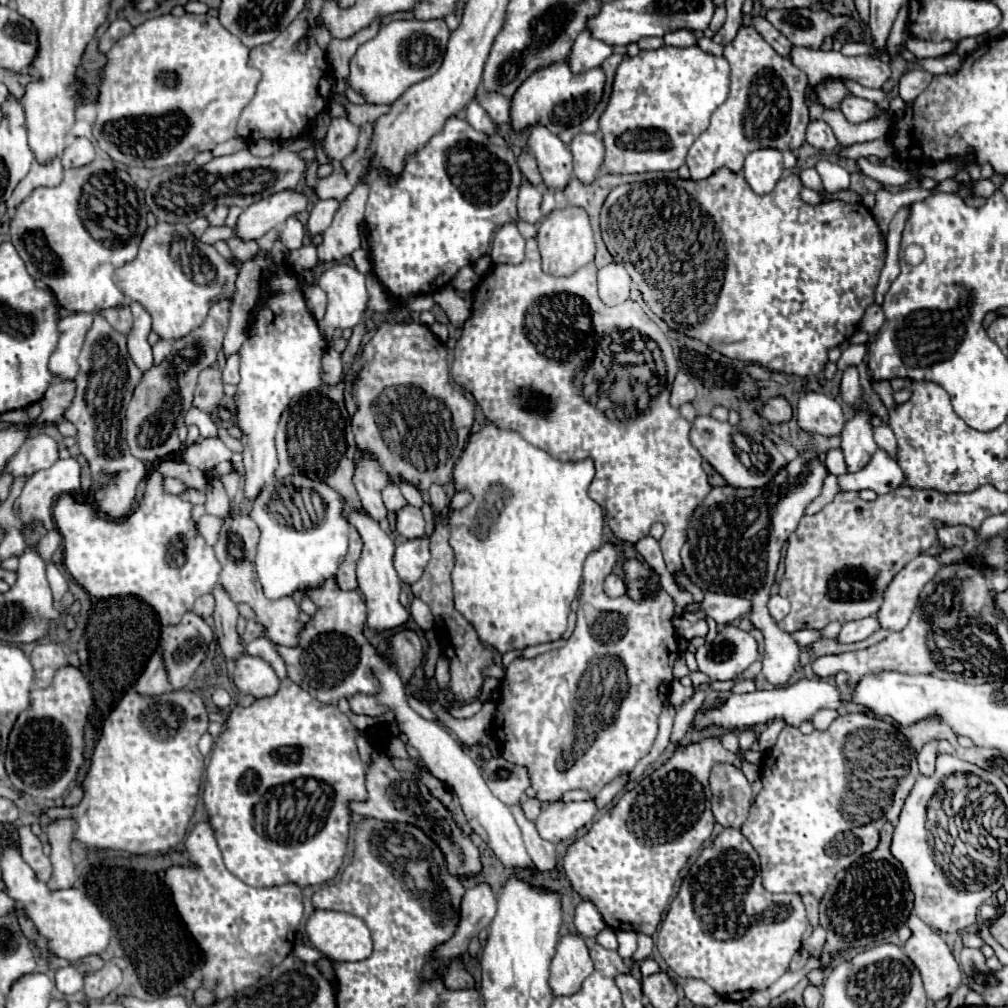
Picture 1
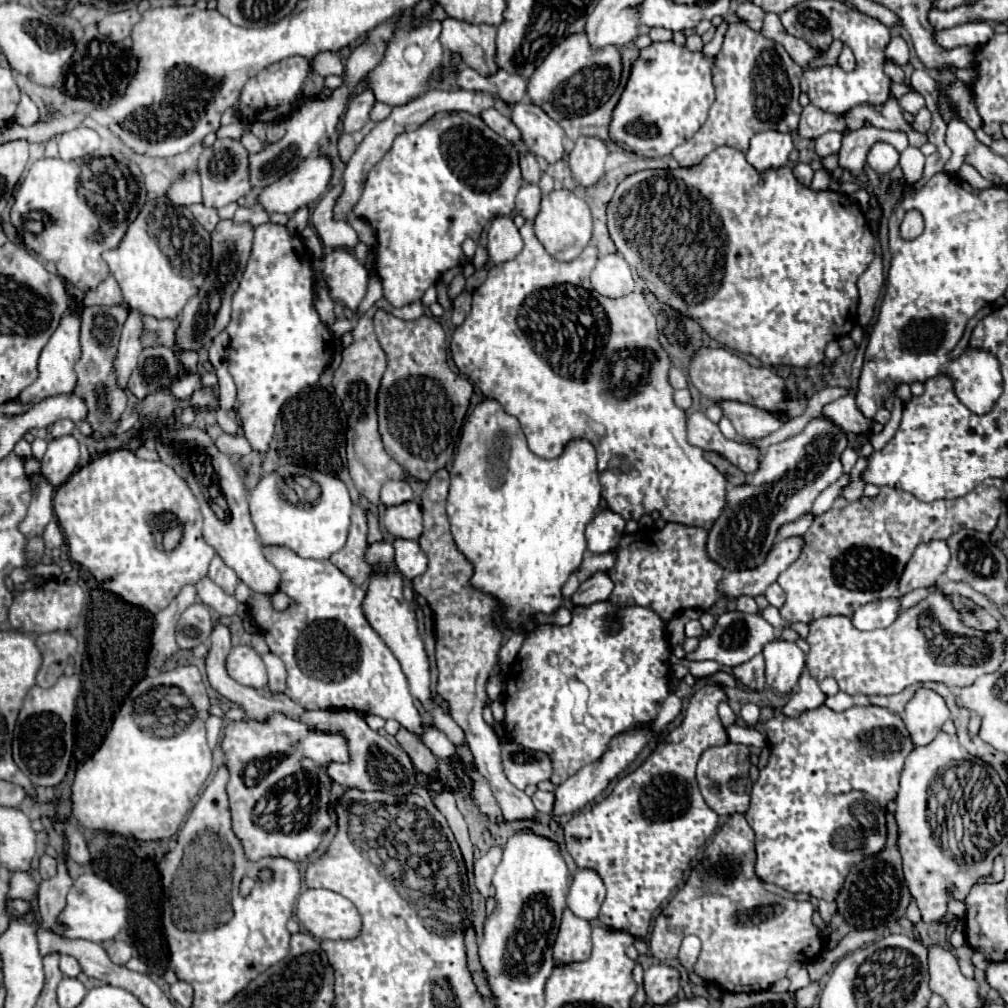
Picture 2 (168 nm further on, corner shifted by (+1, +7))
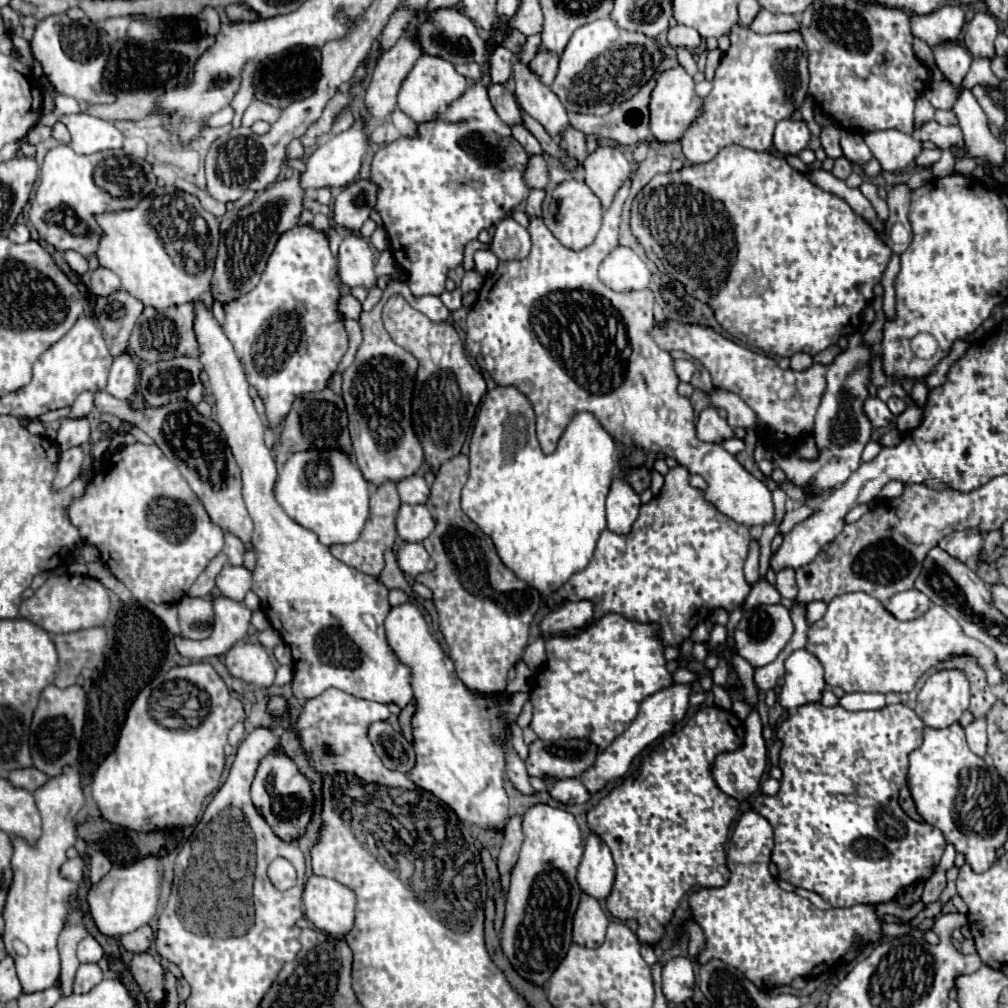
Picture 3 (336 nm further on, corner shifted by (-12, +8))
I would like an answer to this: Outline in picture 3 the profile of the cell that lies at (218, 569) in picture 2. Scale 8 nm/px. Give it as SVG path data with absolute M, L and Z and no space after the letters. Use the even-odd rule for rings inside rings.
M232 533L224 535L224 553L228 555L228 561L232 565L242 565L244 563L244 545L238 537L232 537Z

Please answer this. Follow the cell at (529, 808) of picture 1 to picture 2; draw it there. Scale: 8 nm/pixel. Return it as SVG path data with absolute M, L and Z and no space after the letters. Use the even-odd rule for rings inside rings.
M537 790L537 792L533 794L531 800L533 800L533 804L535 804L535 808L537 808L539 812L549 814L551 808L553 808L553 800L555 800L555 796L553 796L553 792L541 792L541 790Z

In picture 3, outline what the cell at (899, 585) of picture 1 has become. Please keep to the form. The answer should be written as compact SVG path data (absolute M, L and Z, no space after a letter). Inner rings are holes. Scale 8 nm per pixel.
M964 529L950 533L938 543L944 551L948 551L952 557L960 561L968 561L972 555L976 555L982 549L982 533L978 529Z

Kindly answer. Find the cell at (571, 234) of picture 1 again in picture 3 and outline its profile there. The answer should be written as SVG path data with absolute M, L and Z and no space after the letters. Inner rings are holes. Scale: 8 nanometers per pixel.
M566 179L560 185L546 191L542 219L562 245L578 251L588 247L596 239L596 233L602 223L602 205L600 199L588 189L588 185L582 179Z

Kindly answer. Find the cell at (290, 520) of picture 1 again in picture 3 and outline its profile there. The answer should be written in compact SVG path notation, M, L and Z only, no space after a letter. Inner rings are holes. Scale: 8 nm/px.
M340 449L294 453L286 461L282 473L276 479L274 495L276 501L282 505L282 509L296 523L314 531L320 543L324 545L356 541L368 517L368 497L370 497L368 481L362 477L352 457L344 457ZM312 463L314 463L314 483L306 473L312 467Z

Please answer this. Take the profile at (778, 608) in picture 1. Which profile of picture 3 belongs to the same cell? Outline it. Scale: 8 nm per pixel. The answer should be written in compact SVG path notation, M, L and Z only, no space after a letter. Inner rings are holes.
M788 567L788 569L780 569L776 573L776 589L782 597L788 597L788 599L794 599L796 593L798 593L798 587L796 587L796 581L794 581L794 571Z

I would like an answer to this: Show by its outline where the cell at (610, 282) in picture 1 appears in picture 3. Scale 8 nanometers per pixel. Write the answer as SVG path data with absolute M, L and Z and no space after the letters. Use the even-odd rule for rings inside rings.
M616 247L600 263L598 275L600 281L614 291L634 291L650 285L650 271L646 263L630 247Z

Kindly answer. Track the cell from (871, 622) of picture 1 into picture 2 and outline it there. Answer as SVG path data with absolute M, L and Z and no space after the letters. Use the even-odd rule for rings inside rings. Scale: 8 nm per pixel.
M887 598L887 600L875 600L867 606L861 606L855 610L851 616L853 626L857 630L877 630L877 628L887 628L889 624L895 622L897 610L899 610L899 598Z

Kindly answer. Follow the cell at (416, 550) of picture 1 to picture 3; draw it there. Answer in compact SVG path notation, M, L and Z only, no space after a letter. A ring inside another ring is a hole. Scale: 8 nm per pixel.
M404 543L400 551L396 553L398 565L406 575L420 575L434 569L434 561L430 559L428 551L422 547L422 543Z

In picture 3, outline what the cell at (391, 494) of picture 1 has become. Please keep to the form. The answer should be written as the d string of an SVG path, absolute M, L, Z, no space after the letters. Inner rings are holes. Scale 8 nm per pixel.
M412 475L412 477L406 477L404 481L398 481L398 493L400 493L402 503L408 503L408 501L426 503L430 495L430 487L426 485L424 477Z

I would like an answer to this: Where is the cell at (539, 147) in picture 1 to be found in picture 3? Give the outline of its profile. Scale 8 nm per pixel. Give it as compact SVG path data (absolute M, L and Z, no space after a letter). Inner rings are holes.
M514 61L512 73L514 73L514 93L520 107L530 117L540 121L550 133L550 137L560 137L564 127L568 125L568 115L556 93L552 93L552 89L544 85L540 77L536 77L536 73L532 73L528 63Z

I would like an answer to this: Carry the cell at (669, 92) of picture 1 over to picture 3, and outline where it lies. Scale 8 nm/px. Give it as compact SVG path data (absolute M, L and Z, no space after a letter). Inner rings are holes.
M674 67L670 71L664 71L656 83L656 89L652 91L650 101L650 129L656 141L660 143L672 143L678 141L686 127L696 119L698 111L702 107L702 97L694 93L694 79L684 71L684 67Z

